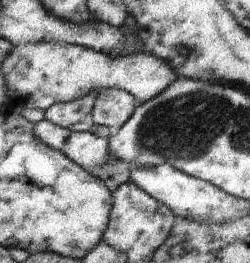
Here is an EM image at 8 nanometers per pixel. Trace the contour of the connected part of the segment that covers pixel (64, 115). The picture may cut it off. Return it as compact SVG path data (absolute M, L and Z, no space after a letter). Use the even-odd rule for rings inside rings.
M86 92L70 102L56 103L44 111L45 119L73 131L89 131L94 126L92 109L98 92Z

